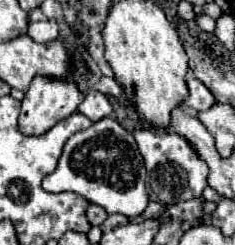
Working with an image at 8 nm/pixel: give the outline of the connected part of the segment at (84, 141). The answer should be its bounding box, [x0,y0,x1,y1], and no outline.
[43,118,149,216]

